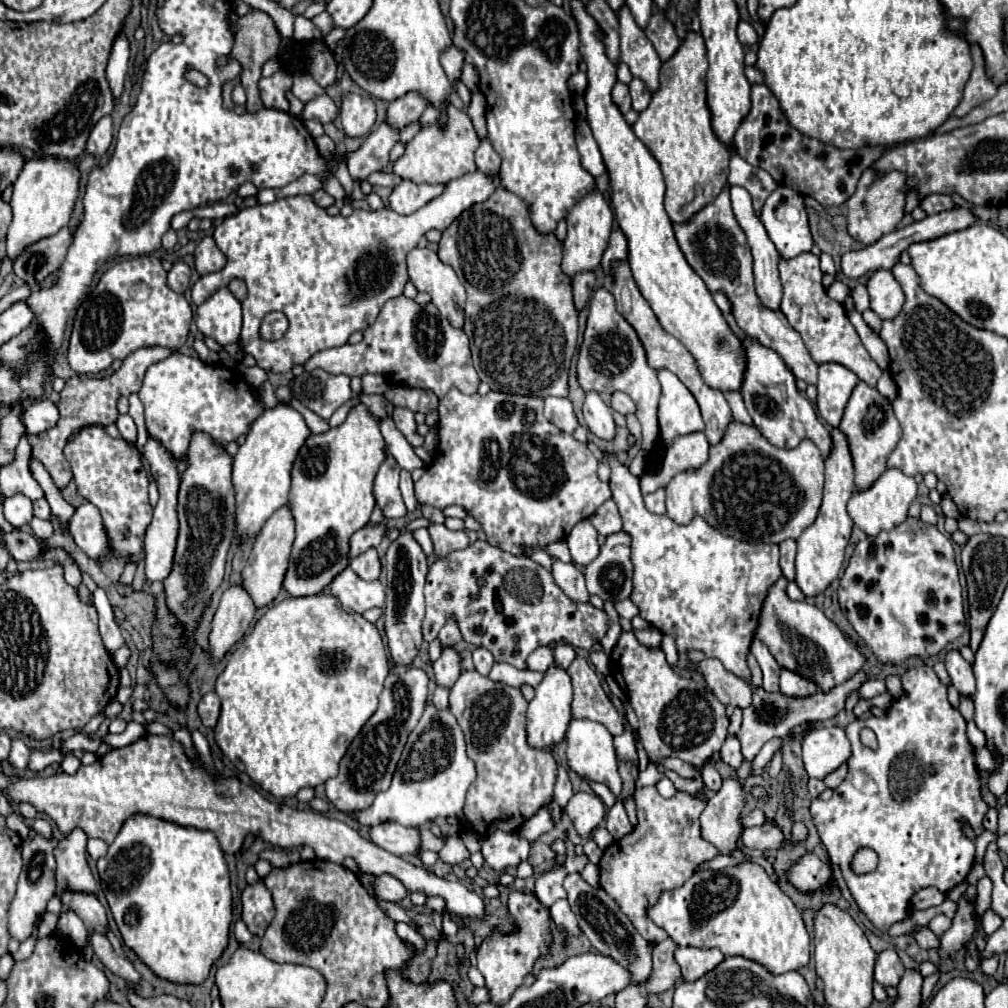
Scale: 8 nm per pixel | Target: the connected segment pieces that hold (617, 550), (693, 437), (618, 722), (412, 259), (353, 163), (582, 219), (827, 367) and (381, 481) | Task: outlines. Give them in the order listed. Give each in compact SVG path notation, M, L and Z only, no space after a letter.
M626 532L612 534L586 568L586 586L590 594L602 600L626 600L632 592L632 562L630 562L630 536Z
M692 432L686 436L680 436L674 440L674 444L666 450L664 456L664 464L662 470L656 474L656 478L644 478L644 474L640 476L640 490L642 494L650 494L660 486L666 486L670 482L670 478L674 478L674 474L678 472L686 472L686 470L696 470L698 466L702 466L708 458L708 440L704 436L704 432Z
M576 656L574 662L566 670L572 680L572 718L588 718L604 724L612 736L624 732L624 716L620 716L618 708L612 704L592 666Z
M414 248L408 254L408 274L410 274L410 282L420 292L428 292L432 296L432 304L440 310L440 314L444 318L448 318L448 322L454 328L462 328L462 324L464 324L464 306L466 306L466 290L464 290L462 282L458 280L456 272L448 264L444 264L434 250Z
M386 122L378 126L376 132L372 132L366 142L348 156L348 170L350 170L350 176L354 180L364 180L368 174L372 172L380 172L384 170L390 160L388 160L388 154L392 150L392 146L398 142L400 134L398 130L390 128Z
M598 190L590 192L586 198L582 198L568 214L566 224L568 224L568 236L564 240L564 258L562 258L562 272L568 278L574 278L580 272L590 272L596 270L602 254L608 246L608 238L610 238L610 228L612 228L612 220L614 214L610 210L610 206L606 204L606 200L602 198L602 194Z
M822 364L818 370L818 414L830 424L838 426L846 408L846 402L858 384L858 376L842 364Z
M388 456L374 478L374 498L376 504L382 508L384 518L406 516L406 506L402 502L398 488L398 478L400 478L398 474L400 474L400 466L392 456Z

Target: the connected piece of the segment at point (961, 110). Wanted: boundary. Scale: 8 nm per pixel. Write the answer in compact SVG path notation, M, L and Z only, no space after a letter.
M972 44L970 46L970 54L972 54L974 70L970 74L970 80L968 80L966 88L964 88L962 102L952 112L952 116L956 116L956 118L964 118L974 106L980 106L982 102L990 100L996 94L996 90L998 90L998 86L994 82L990 82L990 78L984 72L984 56L982 56L982 50L976 44Z

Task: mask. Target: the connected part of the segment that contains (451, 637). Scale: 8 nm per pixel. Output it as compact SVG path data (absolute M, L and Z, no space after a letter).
M446 622L446 626L438 634L438 640L442 642L442 646L456 646L462 640L462 634L460 634L456 622Z

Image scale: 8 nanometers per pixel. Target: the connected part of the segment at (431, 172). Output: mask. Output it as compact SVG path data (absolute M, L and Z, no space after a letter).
M448 104L448 128L440 130L436 124L430 128L420 130L412 142L406 144L406 152L402 158L394 162L394 174L398 174L402 180L412 180L416 184L448 184L454 178L460 178L468 172L476 170L474 164L474 152L480 146L480 140L476 136L476 130L468 118L466 112L456 110L452 104Z

